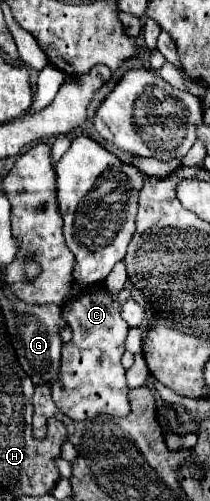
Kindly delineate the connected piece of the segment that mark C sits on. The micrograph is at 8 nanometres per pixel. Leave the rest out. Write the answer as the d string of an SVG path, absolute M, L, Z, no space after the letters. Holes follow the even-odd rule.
M91 287L83 289L79 297L63 305L63 317L73 329L73 341L63 345L63 377L59 377L59 385L53 385L53 401L59 405L61 413L75 421L91 419L95 415L125 417L129 413L129 389L125 383L125 369L121 365L129 327L119 317L119 301L129 297L129 289L109 293L105 287ZM87 339L93 341L101 351L87 351Z

